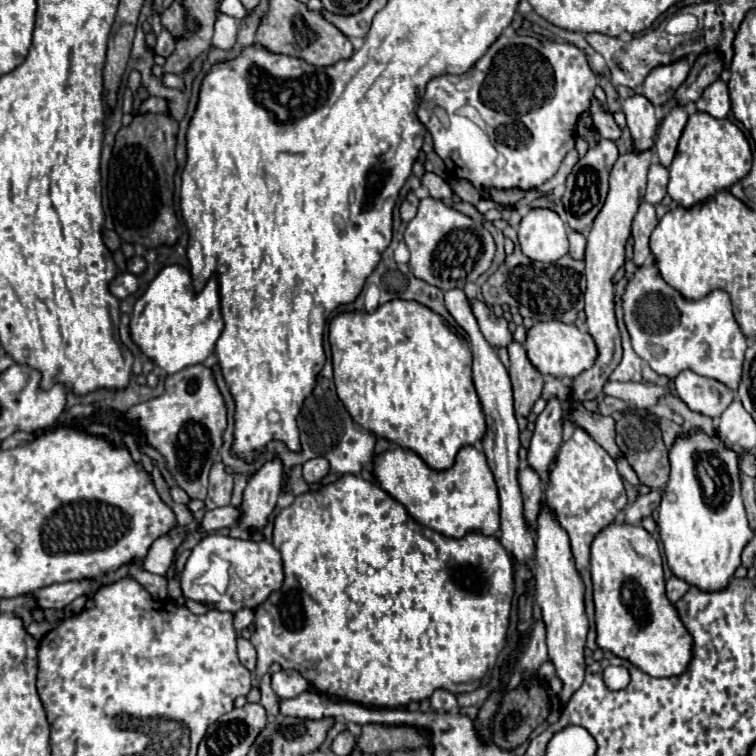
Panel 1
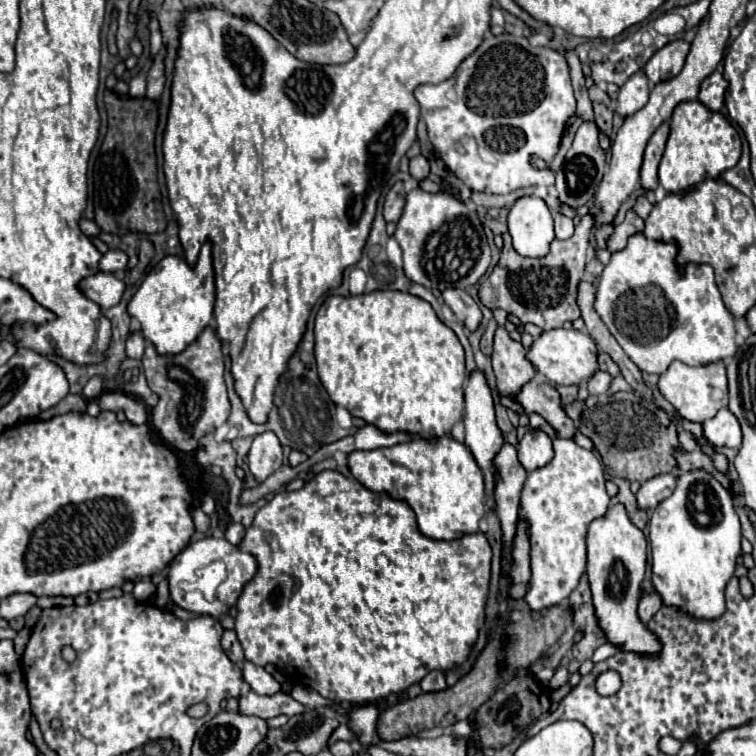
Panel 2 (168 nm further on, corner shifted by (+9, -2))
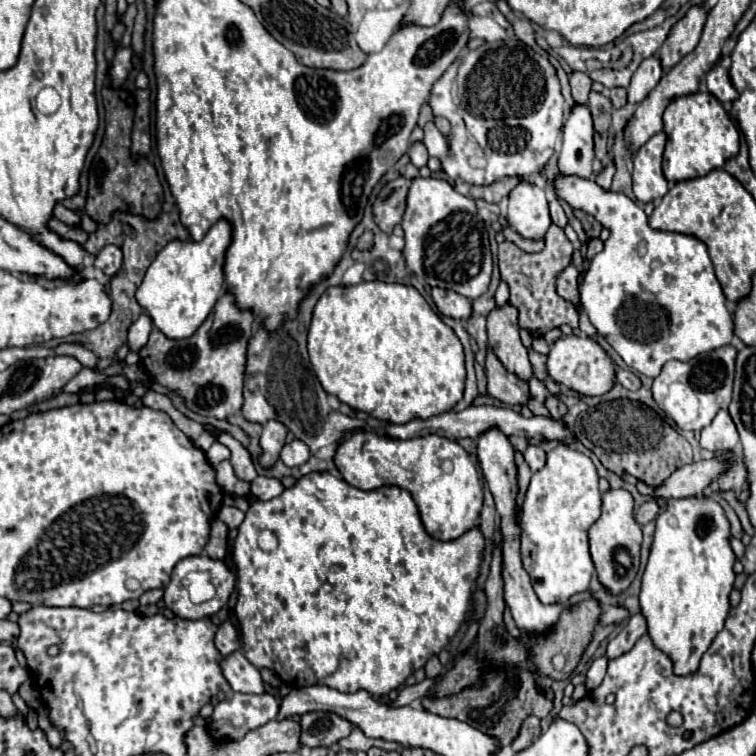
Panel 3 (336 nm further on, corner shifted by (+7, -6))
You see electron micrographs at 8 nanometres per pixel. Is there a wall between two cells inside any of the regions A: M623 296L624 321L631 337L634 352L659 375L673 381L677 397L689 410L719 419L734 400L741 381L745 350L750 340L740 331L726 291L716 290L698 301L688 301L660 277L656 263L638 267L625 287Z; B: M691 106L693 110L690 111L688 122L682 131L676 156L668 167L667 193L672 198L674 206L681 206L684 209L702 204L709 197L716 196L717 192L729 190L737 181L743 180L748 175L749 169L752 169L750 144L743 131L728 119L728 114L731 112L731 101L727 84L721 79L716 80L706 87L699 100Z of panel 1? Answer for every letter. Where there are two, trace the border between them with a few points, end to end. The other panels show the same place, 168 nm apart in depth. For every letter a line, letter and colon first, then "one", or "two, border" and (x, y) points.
A: two, border (672, 380), (684, 369), (691, 369), (701, 375), (718, 379), (725, 383), (735, 394)
B: two, border (693, 110), (703, 111), (716, 118), (727, 117)

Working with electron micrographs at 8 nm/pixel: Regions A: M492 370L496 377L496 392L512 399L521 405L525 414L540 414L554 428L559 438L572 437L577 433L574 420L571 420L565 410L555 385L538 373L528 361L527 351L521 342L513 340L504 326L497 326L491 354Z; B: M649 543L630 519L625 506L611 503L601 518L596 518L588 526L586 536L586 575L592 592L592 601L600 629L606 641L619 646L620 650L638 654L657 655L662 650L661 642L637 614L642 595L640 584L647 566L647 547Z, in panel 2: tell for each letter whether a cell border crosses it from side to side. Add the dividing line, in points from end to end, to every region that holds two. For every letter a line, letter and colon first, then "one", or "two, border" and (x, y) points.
A: two, border (537, 372), (523, 385), (512, 398)
B: one

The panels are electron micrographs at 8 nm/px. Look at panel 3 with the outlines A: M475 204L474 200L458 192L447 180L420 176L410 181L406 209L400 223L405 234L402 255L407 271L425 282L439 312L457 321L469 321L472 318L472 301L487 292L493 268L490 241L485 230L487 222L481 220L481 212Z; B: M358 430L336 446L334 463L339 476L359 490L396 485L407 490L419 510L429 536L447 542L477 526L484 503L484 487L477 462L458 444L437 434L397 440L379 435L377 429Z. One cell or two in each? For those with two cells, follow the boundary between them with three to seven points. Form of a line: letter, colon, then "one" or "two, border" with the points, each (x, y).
A: two, border (430, 290), (433, 287), (453, 289), (472, 300)
B: one

